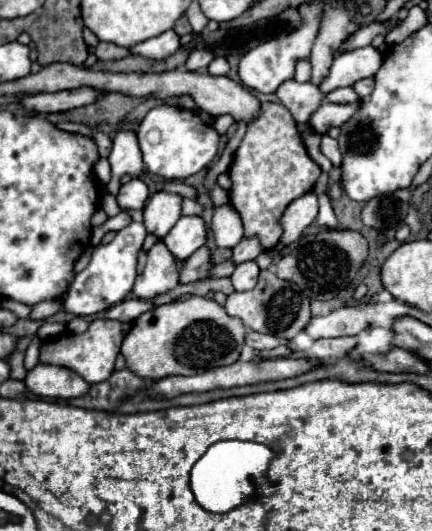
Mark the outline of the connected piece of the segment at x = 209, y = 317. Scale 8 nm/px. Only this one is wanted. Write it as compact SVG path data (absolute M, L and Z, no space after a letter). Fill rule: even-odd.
M193 295L187 301L161 305L155 311L143 313L133 321L129 335L123 339L121 353L127 367L147 381L169 375L197 375L219 365L231 365L239 359L245 325L227 315L227 311L213 299Z

